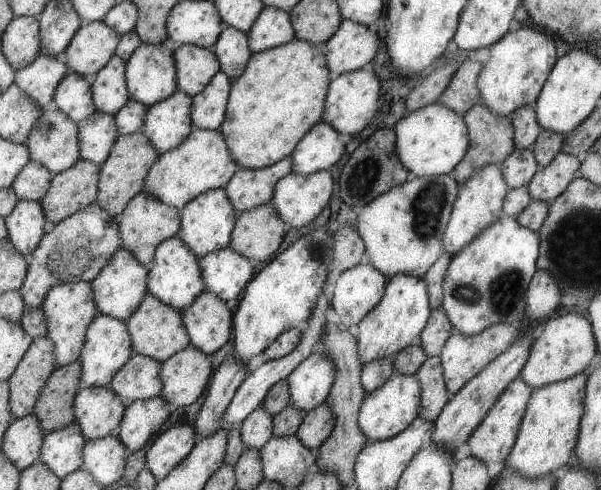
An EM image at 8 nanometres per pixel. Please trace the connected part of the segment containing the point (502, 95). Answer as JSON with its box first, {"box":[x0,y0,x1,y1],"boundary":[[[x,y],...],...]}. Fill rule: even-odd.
{"box":[479,26,559,149],"boundary":[[[520,26],[492,45],[489,50],[491,56],[479,76],[482,103],[497,115],[511,117],[515,126],[516,148],[530,149],[545,131],[538,122],[534,104],[559,60],[556,40],[554,36],[550,38],[534,28]]]}

